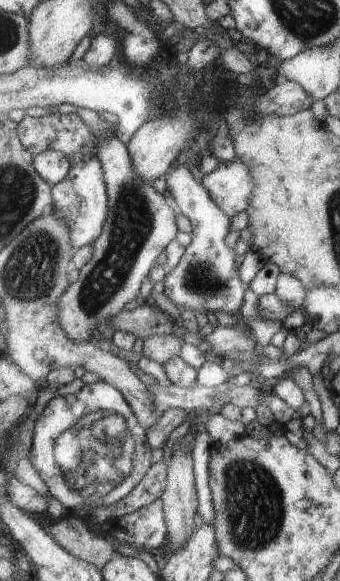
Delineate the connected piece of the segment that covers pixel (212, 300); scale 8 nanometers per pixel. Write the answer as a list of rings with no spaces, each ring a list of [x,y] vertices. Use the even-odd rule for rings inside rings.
[[[187,163],[169,170],[166,175],[166,192],[174,197],[177,210],[190,220],[193,226],[192,241],[185,248],[176,268],[167,276],[163,293],[178,308],[190,307],[196,314],[217,310],[238,317],[239,309],[244,306],[246,290],[251,287],[238,278],[236,252],[226,246],[230,217],[214,202],[200,182],[200,177],[193,173],[194,170],[190,170]]]

